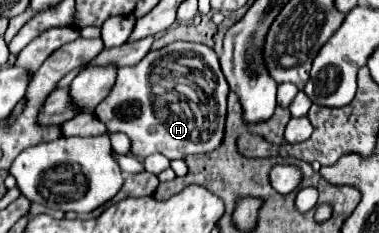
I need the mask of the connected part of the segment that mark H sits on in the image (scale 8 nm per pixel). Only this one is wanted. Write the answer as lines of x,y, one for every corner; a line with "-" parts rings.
173,42
159,50
149,50
147,56
135,64
117,70
117,82
109,96
95,108
95,116
111,130
123,132
131,140
131,154
145,158
149,154
163,154
169,160
185,158
189,154
211,152
223,140
225,112
227,112
227,80
219,68
217,54
203,44

